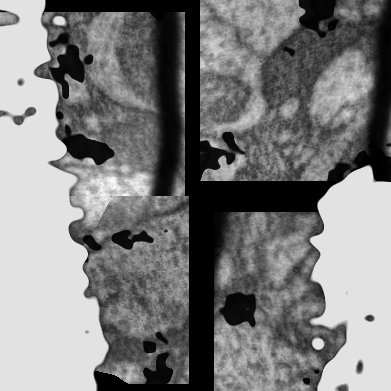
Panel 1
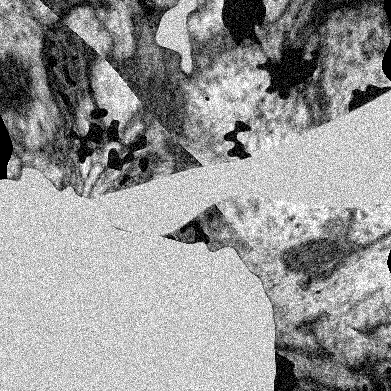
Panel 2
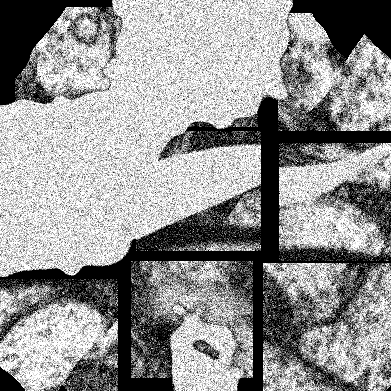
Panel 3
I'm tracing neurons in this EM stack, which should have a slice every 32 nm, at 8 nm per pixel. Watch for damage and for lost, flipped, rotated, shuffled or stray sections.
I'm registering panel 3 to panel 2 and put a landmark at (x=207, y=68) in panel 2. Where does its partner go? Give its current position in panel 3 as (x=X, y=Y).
(x=339, y=197)

